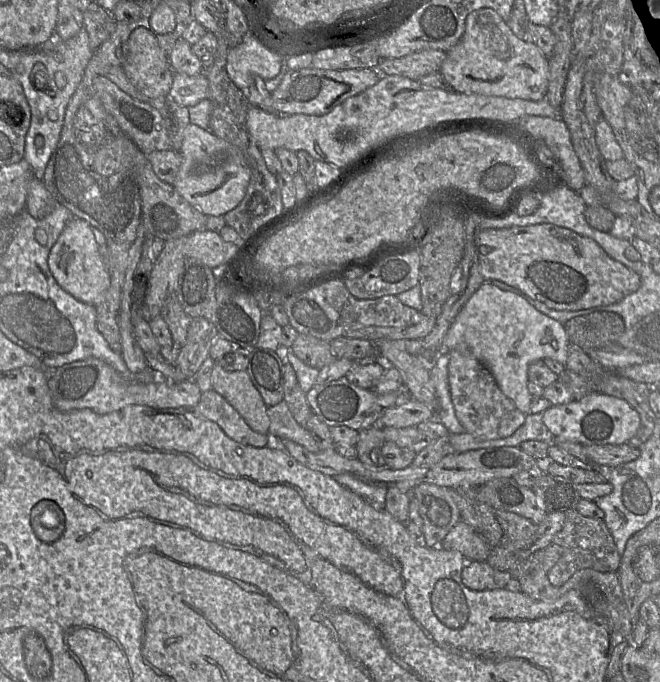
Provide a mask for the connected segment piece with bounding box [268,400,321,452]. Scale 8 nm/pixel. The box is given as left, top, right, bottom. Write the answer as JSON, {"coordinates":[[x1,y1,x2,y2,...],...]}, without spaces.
{"coordinates":[[285,400,268,407,270,435,273,440,291,440,311,452,320,452,317,442,305,427,294,418]]}

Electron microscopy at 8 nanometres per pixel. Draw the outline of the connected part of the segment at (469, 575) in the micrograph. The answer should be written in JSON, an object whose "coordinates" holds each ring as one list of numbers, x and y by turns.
{"coordinates":[[468,561,462,571,462,581,474,591,519,589,519,580,507,572,493,568,486,561]]}

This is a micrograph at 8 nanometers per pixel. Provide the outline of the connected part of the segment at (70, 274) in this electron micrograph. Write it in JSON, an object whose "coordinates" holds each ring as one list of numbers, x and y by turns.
{"coordinates":[[79,218,67,223,50,250,48,264,57,283,75,299,93,306,103,301,110,286,110,275,89,223]]}

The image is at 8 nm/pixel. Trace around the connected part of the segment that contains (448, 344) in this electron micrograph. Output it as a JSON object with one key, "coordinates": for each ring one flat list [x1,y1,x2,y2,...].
{"coordinates":[[484,282,470,297,457,315,442,341,442,350,462,350,475,357,494,377,498,387,515,406,524,414,530,413,532,395,528,390,528,368,537,360,551,358,563,365,566,364,570,341,564,325,538,311,521,295,504,291,495,285]]}

